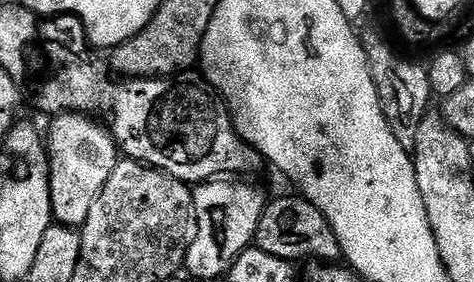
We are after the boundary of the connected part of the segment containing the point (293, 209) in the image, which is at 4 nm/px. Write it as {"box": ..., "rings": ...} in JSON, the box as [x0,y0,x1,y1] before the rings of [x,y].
{"box":[254,196,340,264],"rings":[[[302,196],[295,198],[275,198],[263,207],[263,215],[257,224],[254,245],[260,250],[269,252],[269,256],[277,256],[288,260],[318,260],[328,264],[340,257],[339,241],[325,216],[313,203]]]}

